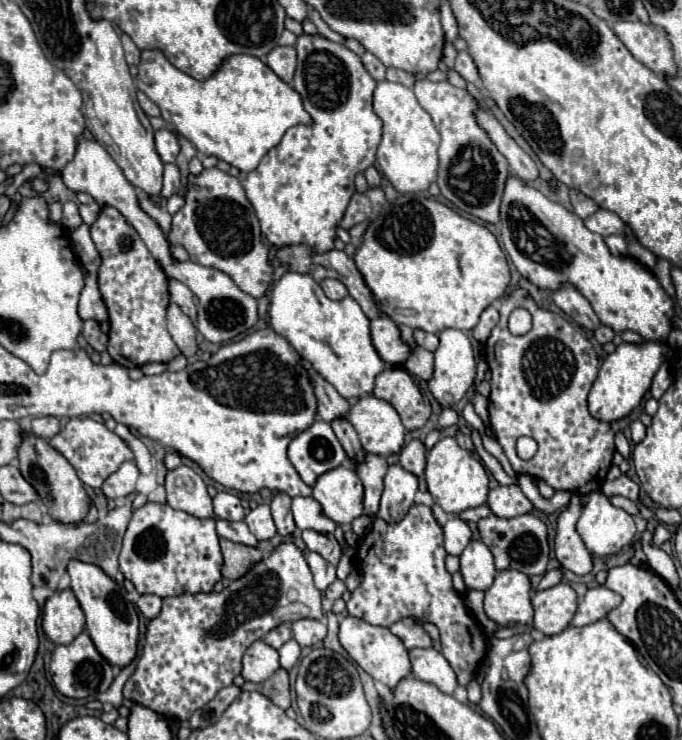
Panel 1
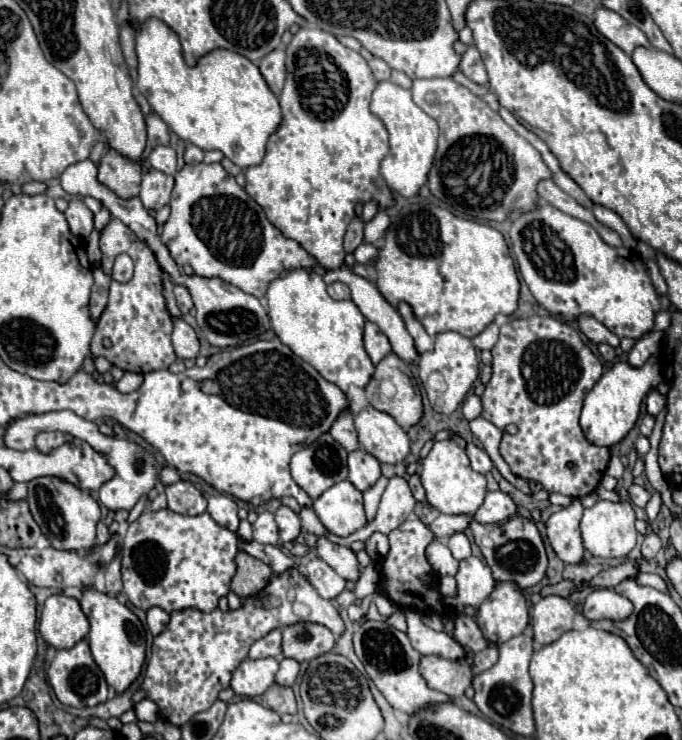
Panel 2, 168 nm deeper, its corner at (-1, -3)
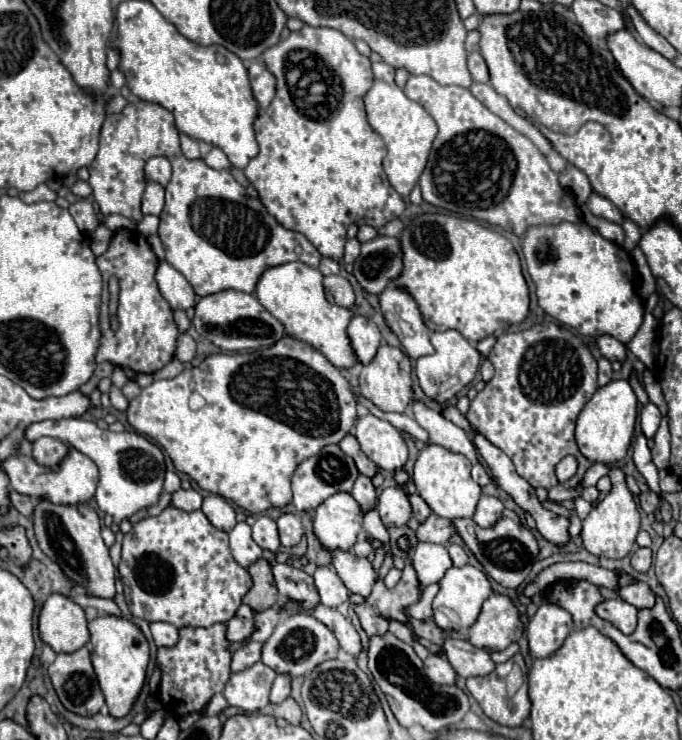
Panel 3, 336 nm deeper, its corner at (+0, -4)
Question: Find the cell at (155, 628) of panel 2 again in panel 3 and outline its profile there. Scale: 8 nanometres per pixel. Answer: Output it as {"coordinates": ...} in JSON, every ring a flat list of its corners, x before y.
{"coordinates":[[150,623,150,631,156,647,172,647,178,641,178,629,168,623]]}

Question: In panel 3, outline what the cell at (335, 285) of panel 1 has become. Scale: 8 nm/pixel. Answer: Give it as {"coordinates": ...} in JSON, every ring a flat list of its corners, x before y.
{"coordinates":[[340,275,324,277,324,289,334,297,336,305,340,305,340,307,352,307,354,305,352,285,344,277,340,277]]}

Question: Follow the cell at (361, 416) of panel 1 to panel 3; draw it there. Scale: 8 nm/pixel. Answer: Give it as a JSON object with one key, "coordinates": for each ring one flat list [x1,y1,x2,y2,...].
{"coordinates":[[374,415,356,421,356,439,360,449,384,471,398,471,408,459,408,447,400,431]]}

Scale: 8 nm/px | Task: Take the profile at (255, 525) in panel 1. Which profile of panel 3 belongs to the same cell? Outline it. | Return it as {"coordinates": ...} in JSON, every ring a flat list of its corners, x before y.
{"coordinates":[[260,515,256,519,256,523,252,525,252,539,262,547,262,549,268,549,272,553,276,553,280,549,280,539,278,539,278,527,276,527,276,521,266,517,266,515]]}

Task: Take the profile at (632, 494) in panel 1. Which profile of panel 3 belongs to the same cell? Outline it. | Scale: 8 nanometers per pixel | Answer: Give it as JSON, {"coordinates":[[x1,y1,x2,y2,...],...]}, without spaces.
{"coordinates":[[642,493,640,495,640,507,646,511,646,513,652,513,656,507,658,507,658,495,656,493]]}

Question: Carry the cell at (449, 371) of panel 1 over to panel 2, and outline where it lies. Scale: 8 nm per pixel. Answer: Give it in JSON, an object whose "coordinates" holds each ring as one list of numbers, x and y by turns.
{"coordinates":[[441,332,435,338,435,348,431,352,421,354,419,362,419,378,429,396,433,410,441,414,453,414,465,400,467,392,473,388,475,378,479,376,479,358,477,350,469,338,459,332]]}

